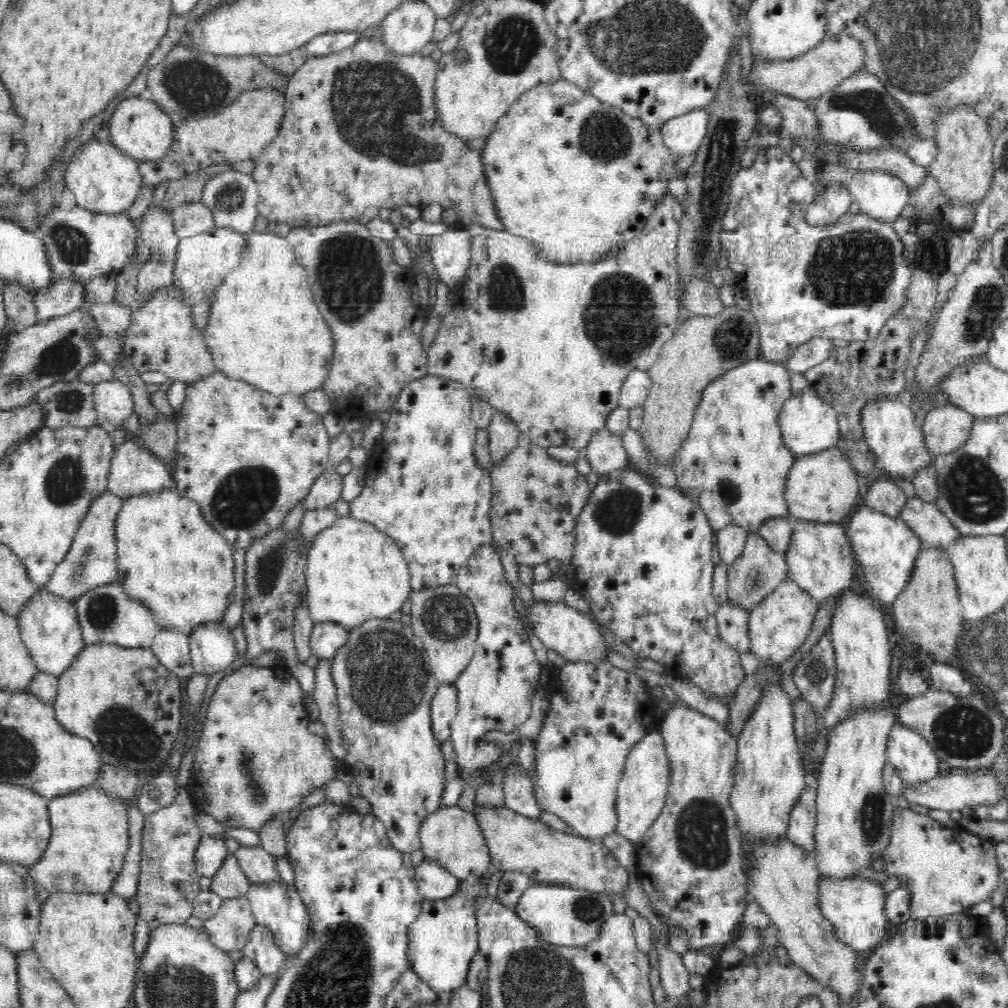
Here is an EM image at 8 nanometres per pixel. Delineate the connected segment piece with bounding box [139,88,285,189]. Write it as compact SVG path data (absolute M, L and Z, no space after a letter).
M244 90L230 106L222 108L214 115L180 121L175 124L173 141L166 156L157 161L139 163L143 186L156 189L160 182L174 182L208 166L230 168L240 160L256 160L262 154L262 150L278 136L284 105L285 95L277 90Z

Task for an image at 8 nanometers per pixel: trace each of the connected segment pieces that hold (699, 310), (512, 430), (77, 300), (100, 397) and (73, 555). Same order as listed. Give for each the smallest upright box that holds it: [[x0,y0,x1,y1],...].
[[681,278,725,317],[488,410,518,464],[33,279,85,322],[93,378,134,428],[44,490,124,601]]

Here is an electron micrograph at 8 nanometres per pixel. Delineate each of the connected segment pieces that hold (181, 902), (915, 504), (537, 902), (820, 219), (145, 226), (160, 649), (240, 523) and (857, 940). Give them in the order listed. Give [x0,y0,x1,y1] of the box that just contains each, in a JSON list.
[[135,787,202,929],[900,497,961,549],[515,883,614,947],[805,183,853,226],[139,205,180,262],[151,629,195,678],[170,371,331,552],[818,876,890,951]]

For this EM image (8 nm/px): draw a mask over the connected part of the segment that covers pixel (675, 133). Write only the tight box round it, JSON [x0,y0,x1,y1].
[660,108,708,158]

